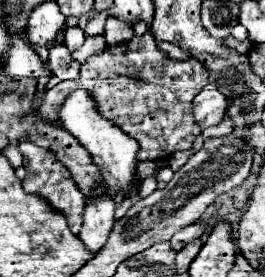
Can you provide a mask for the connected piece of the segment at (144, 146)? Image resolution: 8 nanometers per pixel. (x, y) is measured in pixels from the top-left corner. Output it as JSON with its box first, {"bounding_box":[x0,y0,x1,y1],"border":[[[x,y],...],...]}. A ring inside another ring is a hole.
{"bounding_box":[38,31,207,163],"border":[[[147,31],[143,37],[133,37],[127,43],[119,43],[113,47],[107,47],[103,53],[97,53],[89,57],[81,65],[81,75],[73,81],[61,81],[55,87],[51,87],[45,95],[41,106],[38,109],[39,117],[51,124],[60,126],[58,113],[59,107],[63,105],[65,97],[75,91],[75,89],[85,89],[91,93],[95,99],[95,107],[99,113],[109,119],[113,125],[119,125],[121,131],[125,131],[129,137],[139,141],[139,153],[137,153],[137,163],[141,161],[161,161],[169,159],[175,151],[181,149],[191,149],[195,137],[201,133],[199,125],[195,123],[195,117],[191,113],[191,101],[195,95],[207,85],[207,69],[197,61],[197,59],[187,59],[187,61],[173,61],[169,59],[157,45],[153,35]]]}

